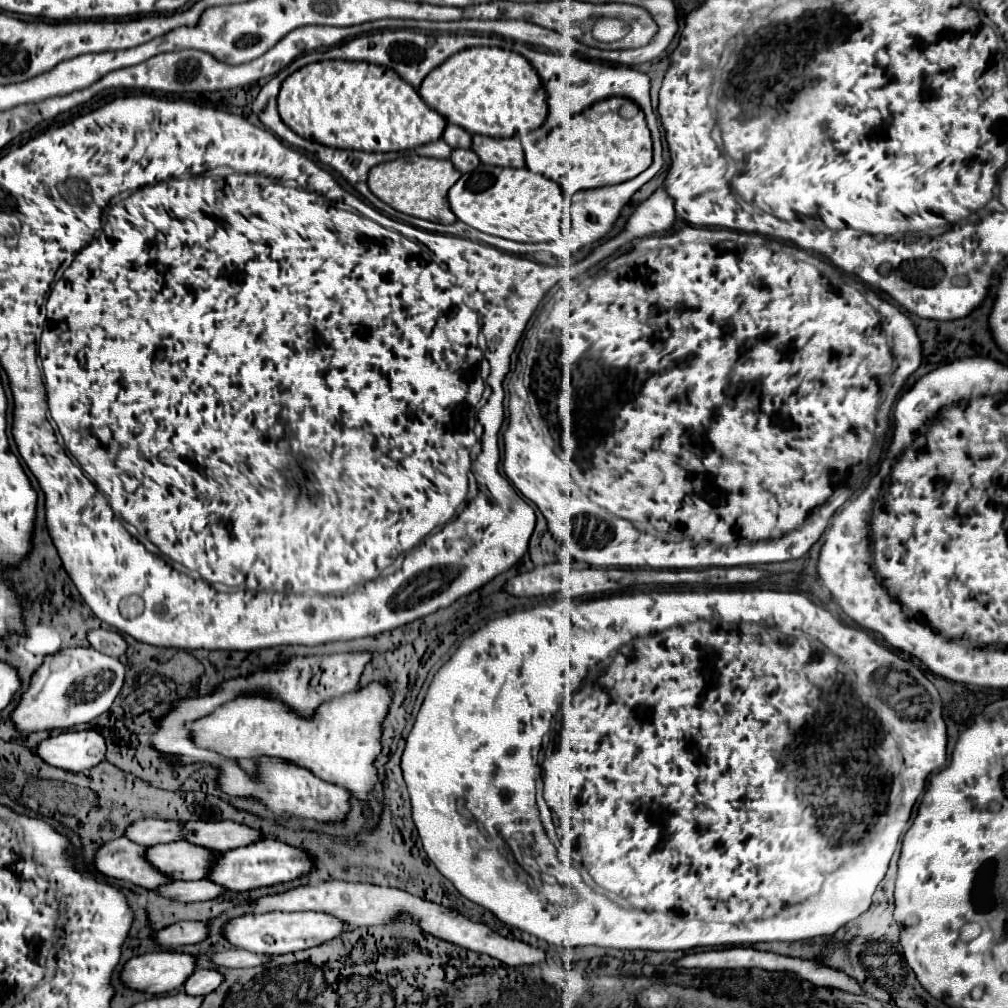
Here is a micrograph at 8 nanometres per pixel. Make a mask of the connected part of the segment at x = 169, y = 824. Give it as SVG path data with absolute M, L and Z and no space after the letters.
M161 819L135 821L125 829L125 837L143 847L169 843L169 841L181 841L179 821L161 821Z

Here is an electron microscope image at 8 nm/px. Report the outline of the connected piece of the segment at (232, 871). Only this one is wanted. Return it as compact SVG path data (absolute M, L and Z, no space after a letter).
M261 839L261 841L255 841L245 847L237 847L237 849L223 851L223 853L213 853L213 863L209 867L207 879L229 891L249 891L249 889L277 885L283 881L297 879L299 875L303 875L311 869L313 869L313 861L303 849L285 845L281 841Z

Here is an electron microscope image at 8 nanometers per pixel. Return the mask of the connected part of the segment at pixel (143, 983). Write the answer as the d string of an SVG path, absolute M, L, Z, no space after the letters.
M155 951L129 959L121 971L121 983L133 991L163 995L185 983L195 969L195 959L185 953Z

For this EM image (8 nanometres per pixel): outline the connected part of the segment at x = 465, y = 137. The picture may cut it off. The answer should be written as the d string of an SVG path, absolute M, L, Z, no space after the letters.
M449 123L449 125L445 127L445 131L443 131L443 141L445 141L449 147L453 147L453 149L457 149L457 147L469 149L469 147L471 147L471 133L465 131L465 129L459 127L459 125Z

